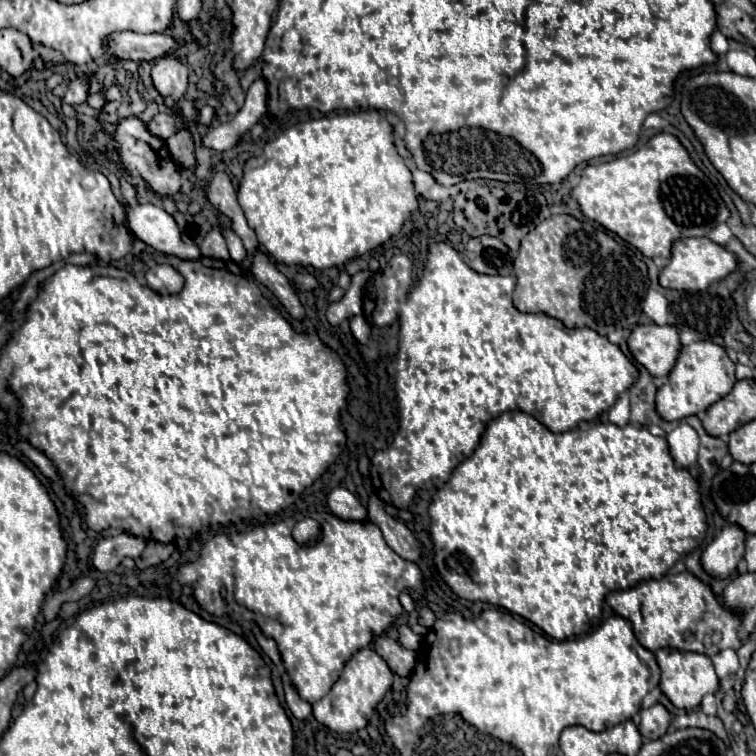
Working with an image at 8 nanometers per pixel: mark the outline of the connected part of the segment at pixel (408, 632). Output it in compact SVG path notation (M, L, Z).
M403 624L403 626L399 626L399 642L401 642L405 648L417 650L417 648L419 648L419 642L421 642L421 636L413 634L413 630L411 630L407 624Z

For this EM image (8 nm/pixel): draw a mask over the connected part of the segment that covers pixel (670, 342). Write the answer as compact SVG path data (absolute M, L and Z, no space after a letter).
M645 324L637 326L631 332L627 348L653 378L659 378L671 372L681 344L679 334L673 326Z

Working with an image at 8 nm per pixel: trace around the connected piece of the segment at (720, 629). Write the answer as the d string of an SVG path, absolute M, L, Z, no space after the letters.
M689 572L663 576L661 580L647 580L629 590L611 592L605 602L633 624L639 644L651 652L659 648L677 648L713 656L721 648L741 646L741 640L737 638L737 630L743 620L741 614L727 612L719 598Z

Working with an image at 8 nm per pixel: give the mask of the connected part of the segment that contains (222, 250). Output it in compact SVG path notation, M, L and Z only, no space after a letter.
M211 230L207 238L201 244L201 254L207 258L217 258L217 260L227 260L227 244L225 238L221 236L219 230Z

